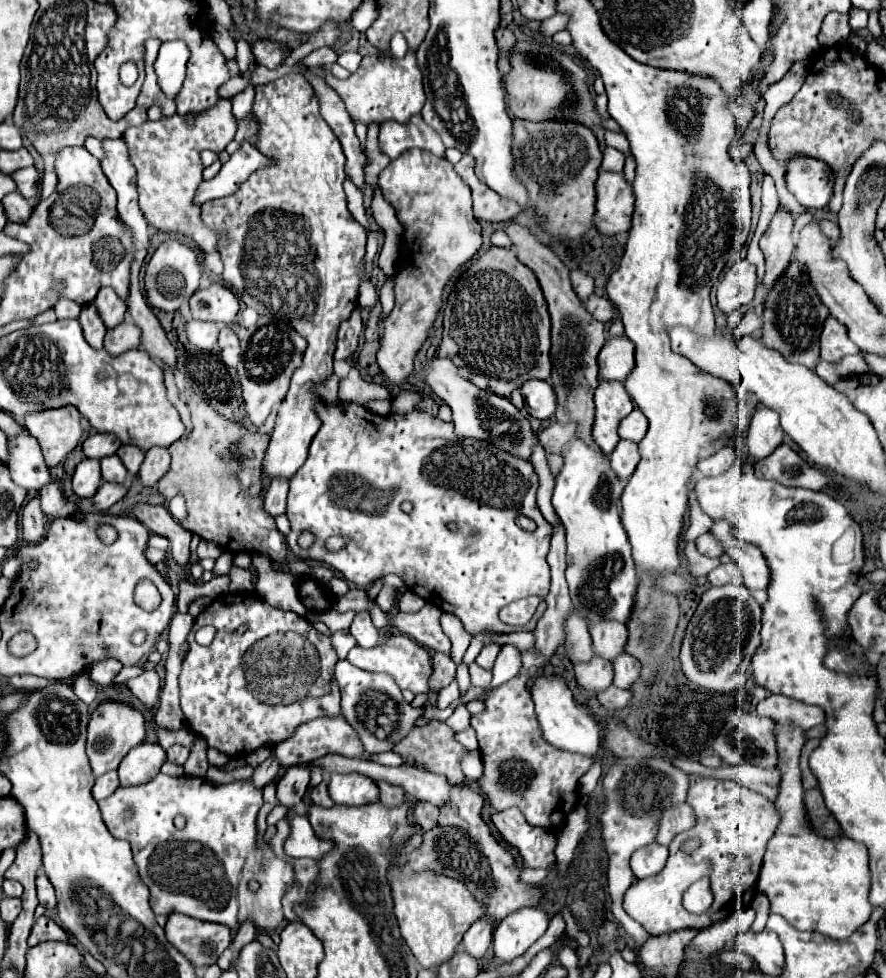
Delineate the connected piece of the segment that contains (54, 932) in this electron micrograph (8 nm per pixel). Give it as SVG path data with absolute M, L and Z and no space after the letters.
M43 915L33 925L33 931L29 935L29 945L33 947L43 941L69 941L69 935L55 921L51 921L49 917Z

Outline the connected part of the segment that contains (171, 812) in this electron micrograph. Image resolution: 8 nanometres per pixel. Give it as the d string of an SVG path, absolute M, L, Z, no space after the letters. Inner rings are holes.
M159 773L145 785L117 787L109 799L99 803L99 809L111 835L131 843L139 877L151 891L149 903L155 915L183 913L201 921L223 923L231 929L239 929L245 919L253 919L257 929L273 933L273 929L283 921L281 897L285 893L285 885L293 879L293 871L291 865L277 859L269 847L257 845L255 815L263 805L261 795L263 791L257 789L251 779L233 781L229 785L215 785L201 777L169 777ZM179 813L187 817L185 829L177 829L173 825L173 819ZM251 879L257 879L261 885L257 893L249 891L247 887Z

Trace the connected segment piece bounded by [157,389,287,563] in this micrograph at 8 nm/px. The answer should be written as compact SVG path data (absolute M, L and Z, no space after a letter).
M193 389L183 391L181 399L191 409L193 431L169 447L171 469L157 483L159 493L165 497L185 493L189 517L181 525L187 531L215 541L223 551L233 551L235 555L269 553L273 561L285 563L285 537L277 531L275 519L263 509L261 461L269 445L269 435L253 435L239 423L223 419Z

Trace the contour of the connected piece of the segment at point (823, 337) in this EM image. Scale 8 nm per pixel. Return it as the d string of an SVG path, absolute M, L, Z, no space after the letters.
M827 317L823 325L823 333L819 337L820 358L829 363L835 363L847 355L861 353L859 347L849 339L847 329L833 317Z

